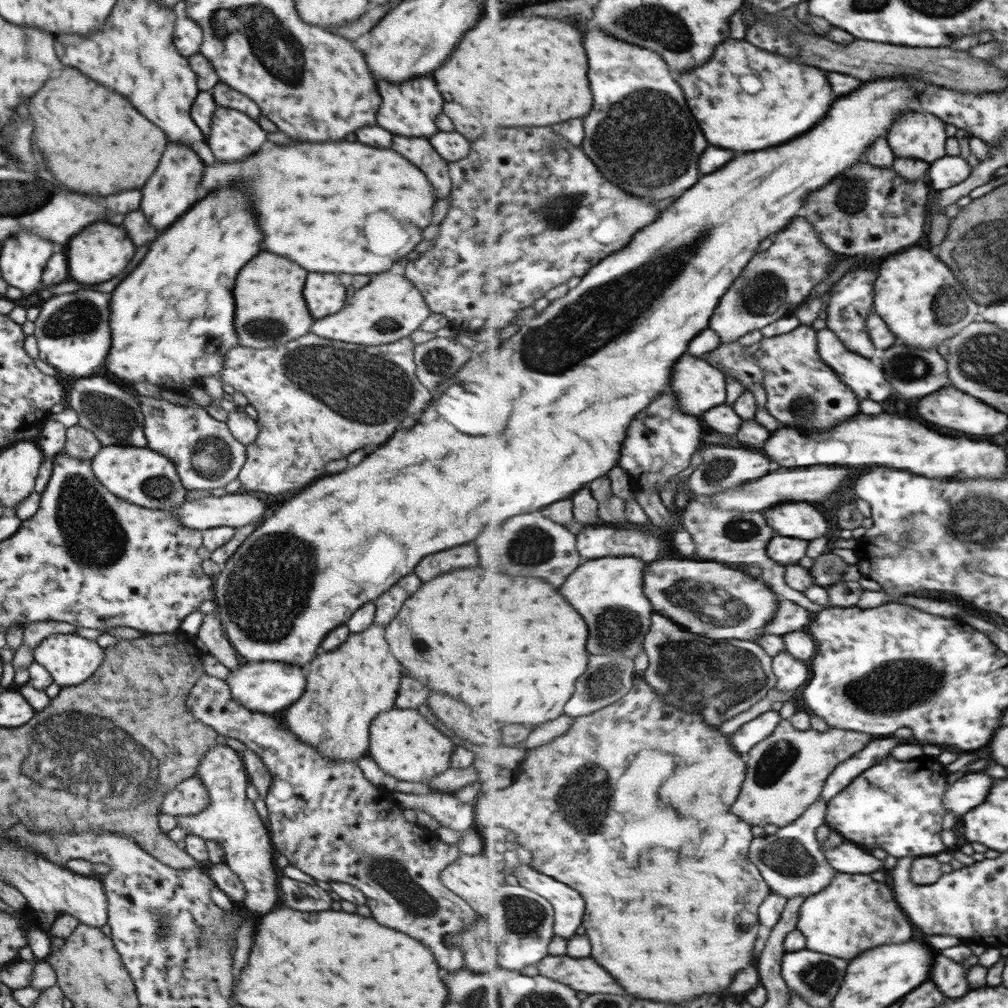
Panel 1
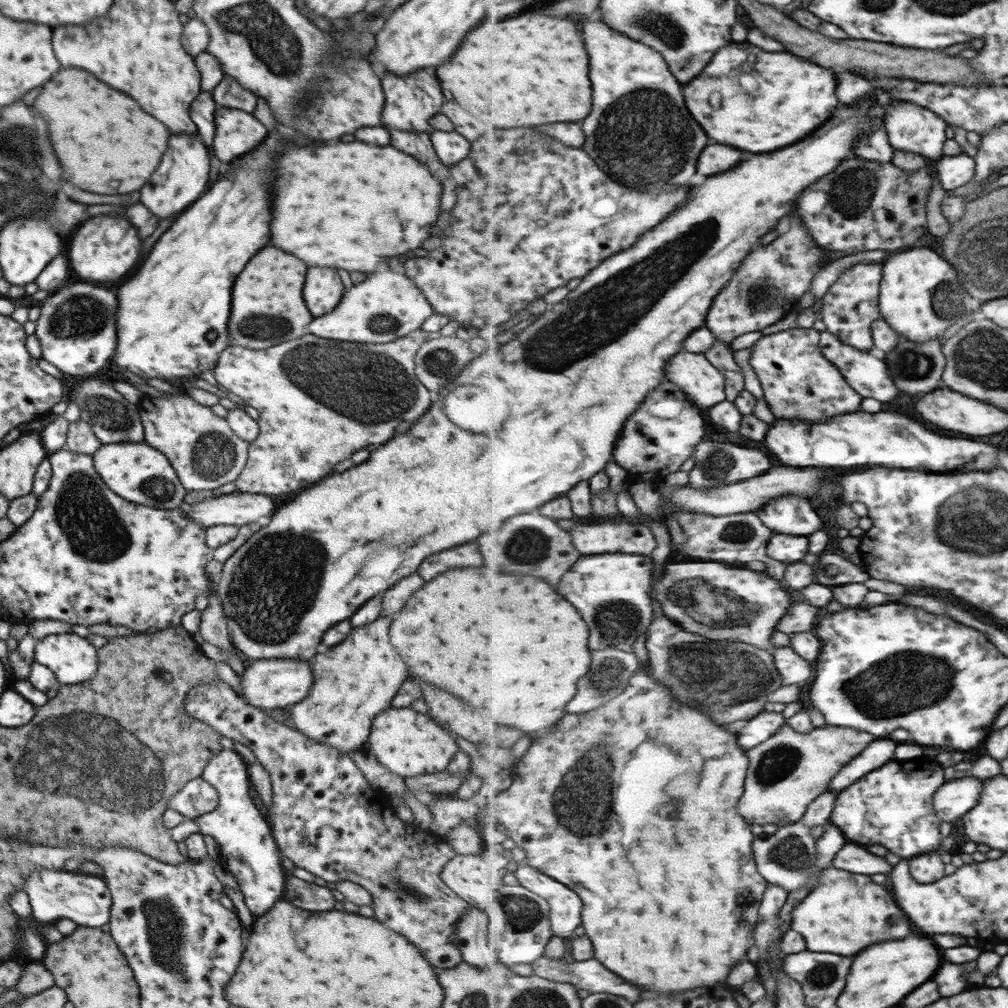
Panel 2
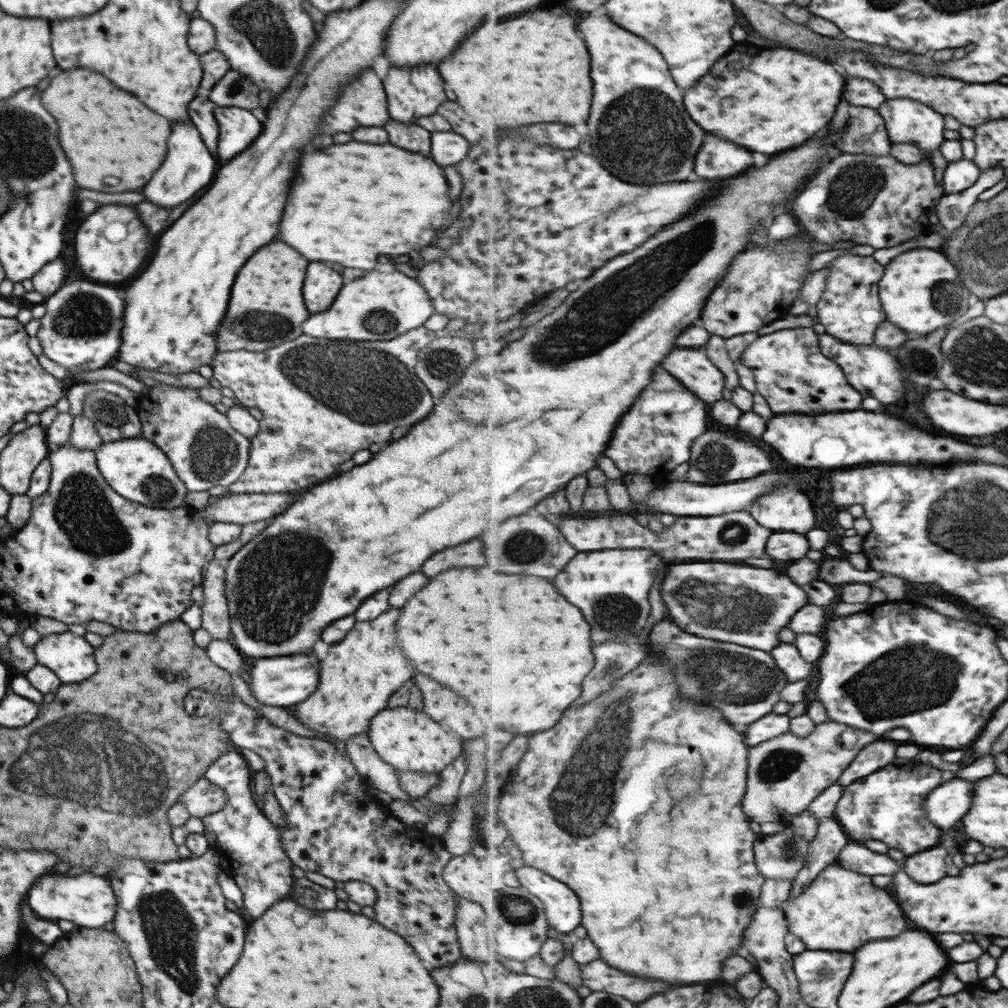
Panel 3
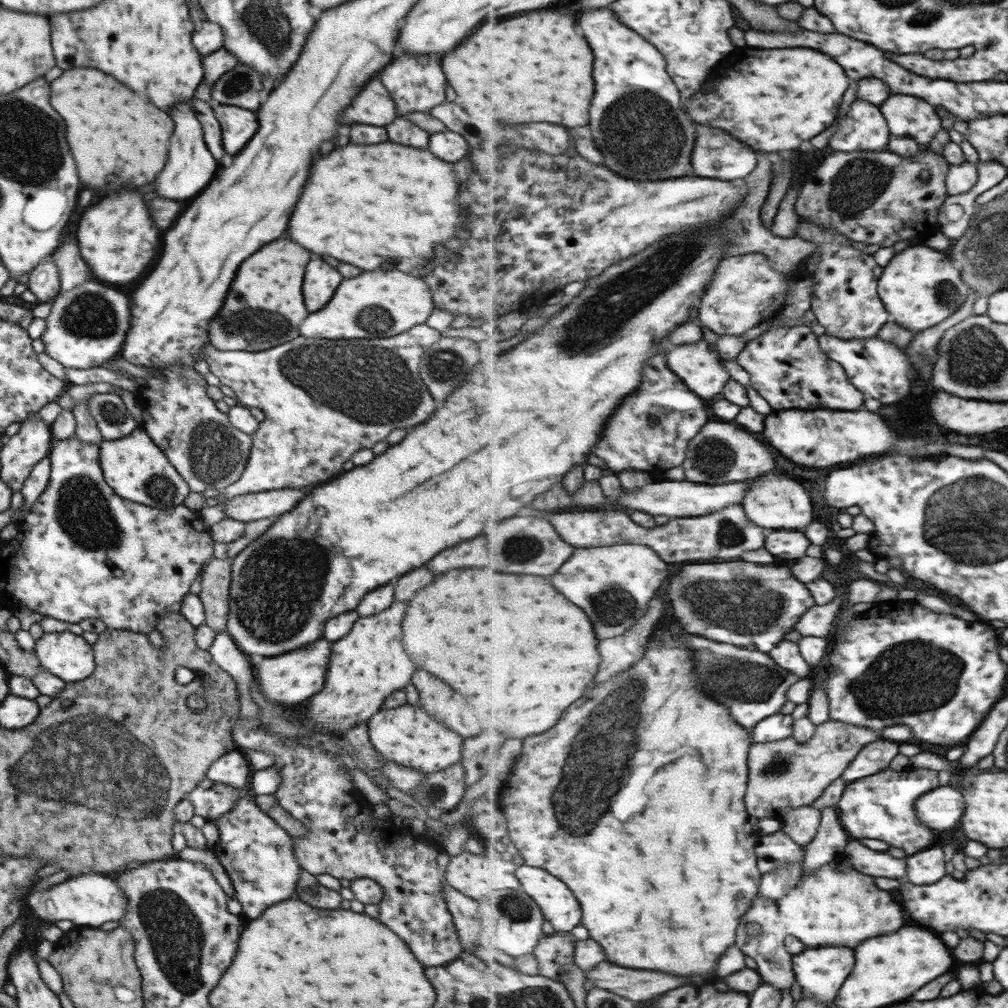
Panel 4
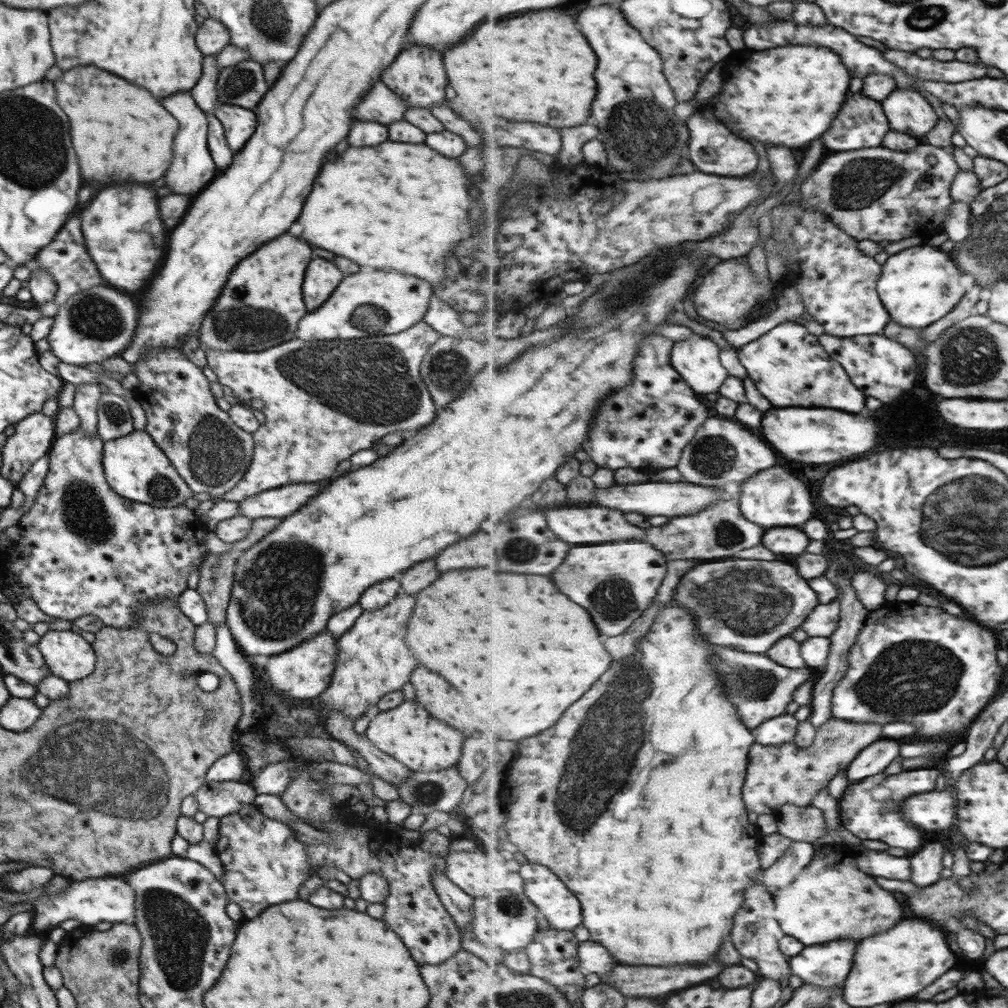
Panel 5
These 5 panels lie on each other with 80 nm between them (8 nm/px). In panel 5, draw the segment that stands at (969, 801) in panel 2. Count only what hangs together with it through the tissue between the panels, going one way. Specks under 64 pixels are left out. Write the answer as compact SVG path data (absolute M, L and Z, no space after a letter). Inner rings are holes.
M949 790L917 794L903 801L901 812L923 830L947 830L957 820L957 800Z

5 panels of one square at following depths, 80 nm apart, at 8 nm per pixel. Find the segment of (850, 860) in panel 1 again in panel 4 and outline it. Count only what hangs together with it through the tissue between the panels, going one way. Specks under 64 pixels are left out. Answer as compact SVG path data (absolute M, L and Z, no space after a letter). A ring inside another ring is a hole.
M851 839L841 856L851 858L855 870L863 870L863 874L871 876L887 876L887 878L903 878L907 874L907 860L893 858L887 852L875 852L863 846L860 840Z

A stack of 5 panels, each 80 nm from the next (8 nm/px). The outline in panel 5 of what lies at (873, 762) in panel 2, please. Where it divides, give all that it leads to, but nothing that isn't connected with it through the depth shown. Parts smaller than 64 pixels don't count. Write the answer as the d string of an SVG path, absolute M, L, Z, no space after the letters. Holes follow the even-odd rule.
M879 740L875 746L869 746L851 762L846 771L849 780L863 780L869 776L875 776L879 772L885 772L885 768L899 756L899 742L895 740Z

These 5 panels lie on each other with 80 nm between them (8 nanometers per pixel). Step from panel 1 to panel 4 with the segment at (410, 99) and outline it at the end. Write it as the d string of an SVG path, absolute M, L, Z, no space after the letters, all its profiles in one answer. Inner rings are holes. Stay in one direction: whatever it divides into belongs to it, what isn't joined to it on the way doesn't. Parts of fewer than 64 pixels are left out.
M399 56L383 68L379 80L383 82L385 90L391 94L399 116L403 116L407 112L427 112L429 108L433 108L445 100L445 96L443 96L445 76L441 72L439 62L431 56L417 56L417 58Z

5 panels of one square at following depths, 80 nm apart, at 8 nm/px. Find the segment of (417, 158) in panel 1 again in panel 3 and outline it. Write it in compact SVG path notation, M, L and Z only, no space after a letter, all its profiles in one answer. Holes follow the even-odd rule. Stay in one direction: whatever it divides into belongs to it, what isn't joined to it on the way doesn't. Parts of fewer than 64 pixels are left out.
M389 120L385 126L385 132L389 136L389 142L393 146L411 150L411 152L421 152L429 156L429 136L423 128L415 124L401 124L395 120Z

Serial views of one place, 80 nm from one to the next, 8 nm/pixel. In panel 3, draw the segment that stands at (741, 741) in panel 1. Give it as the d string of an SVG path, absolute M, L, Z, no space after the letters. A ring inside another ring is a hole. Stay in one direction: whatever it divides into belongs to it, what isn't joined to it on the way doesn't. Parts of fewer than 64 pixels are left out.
M767 714L745 730L746 741L750 747L759 746L762 742L782 736L791 731L791 718L786 714Z

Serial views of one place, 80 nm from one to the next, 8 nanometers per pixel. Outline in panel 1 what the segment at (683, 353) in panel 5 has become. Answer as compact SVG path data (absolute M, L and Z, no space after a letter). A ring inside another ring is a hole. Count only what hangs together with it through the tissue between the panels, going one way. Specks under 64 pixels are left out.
M695 355L679 358L679 366L675 366L673 374L673 388L679 396L681 412L688 415L704 415L707 411L722 405L727 400L727 388L725 388L725 373L712 365L704 356Z

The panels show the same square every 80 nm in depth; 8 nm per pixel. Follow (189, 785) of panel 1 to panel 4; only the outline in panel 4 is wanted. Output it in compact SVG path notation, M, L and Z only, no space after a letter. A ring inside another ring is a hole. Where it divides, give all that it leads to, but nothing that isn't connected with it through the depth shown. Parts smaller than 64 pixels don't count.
M205 778L198 782L185 798L192 802L194 814L211 820L234 807L236 799L240 798L240 790Z

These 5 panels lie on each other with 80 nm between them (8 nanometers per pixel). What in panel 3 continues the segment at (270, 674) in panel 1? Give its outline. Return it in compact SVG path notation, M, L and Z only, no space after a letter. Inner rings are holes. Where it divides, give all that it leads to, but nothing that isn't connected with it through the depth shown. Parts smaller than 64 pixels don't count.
M291 654L291 656L277 656L277 658L259 658L253 662L249 670L251 683L248 684L251 696L265 706L291 706L307 699L317 686L317 672L319 660L311 654Z

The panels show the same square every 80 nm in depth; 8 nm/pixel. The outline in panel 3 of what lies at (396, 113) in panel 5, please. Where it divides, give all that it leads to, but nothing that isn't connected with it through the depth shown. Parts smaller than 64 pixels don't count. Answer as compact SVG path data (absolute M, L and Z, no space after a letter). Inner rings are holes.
M365 70L363 74L359 74L359 78L355 78L355 82L347 84L341 90L337 104L331 110L327 110L327 114L323 116L321 134L329 136L329 134L335 134L335 132L351 132L357 126L383 126L387 120L389 120L387 100L385 100L381 82L375 76L375 72Z

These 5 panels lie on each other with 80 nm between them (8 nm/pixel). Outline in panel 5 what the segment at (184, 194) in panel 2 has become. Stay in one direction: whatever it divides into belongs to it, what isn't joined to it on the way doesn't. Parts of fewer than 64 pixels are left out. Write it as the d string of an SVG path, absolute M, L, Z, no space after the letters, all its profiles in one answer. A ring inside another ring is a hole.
M177 92L161 100L161 106L179 122L179 130L173 142L173 160L165 172L165 184L171 188L173 194L181 192L199 192L211 178L217 174L214 162L210 157L206 143L207 119L204 112L197 108L189 92Z

